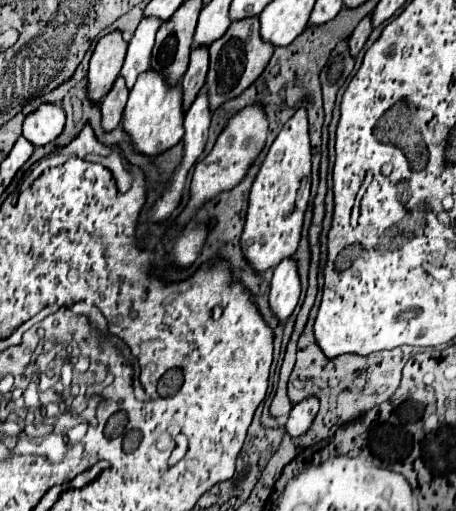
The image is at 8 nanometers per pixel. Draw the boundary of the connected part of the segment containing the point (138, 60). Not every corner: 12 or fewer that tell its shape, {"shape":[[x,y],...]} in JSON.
{"shape":[[144,18],[128,44],[120,76],[132,90],[150,68],[158,18]]}

